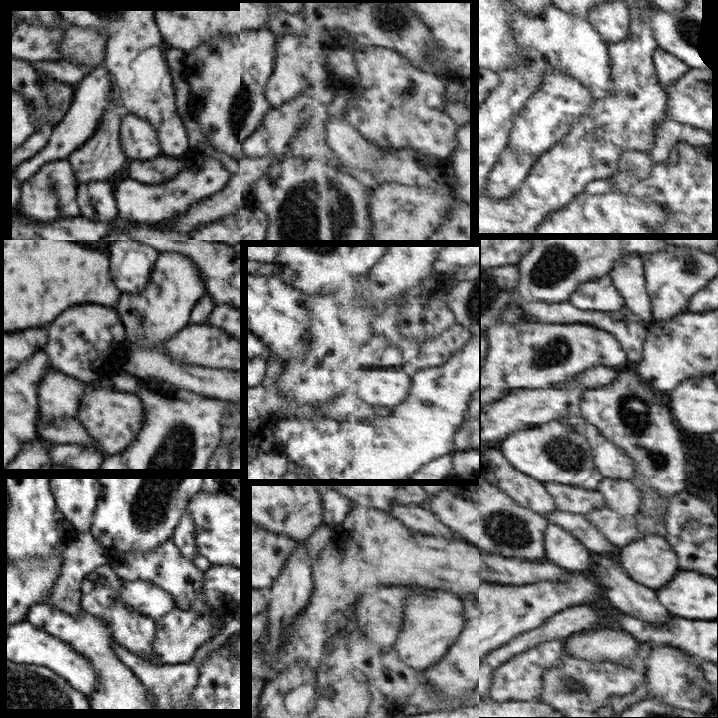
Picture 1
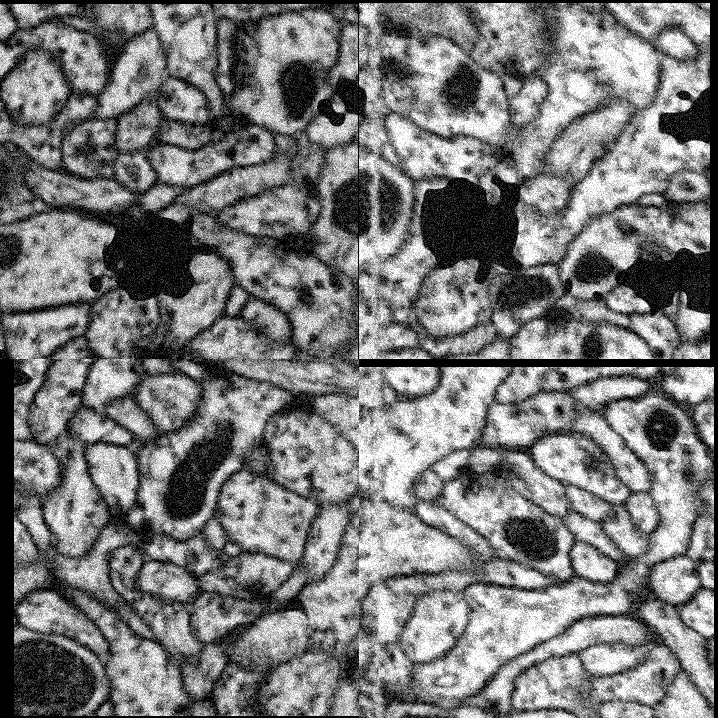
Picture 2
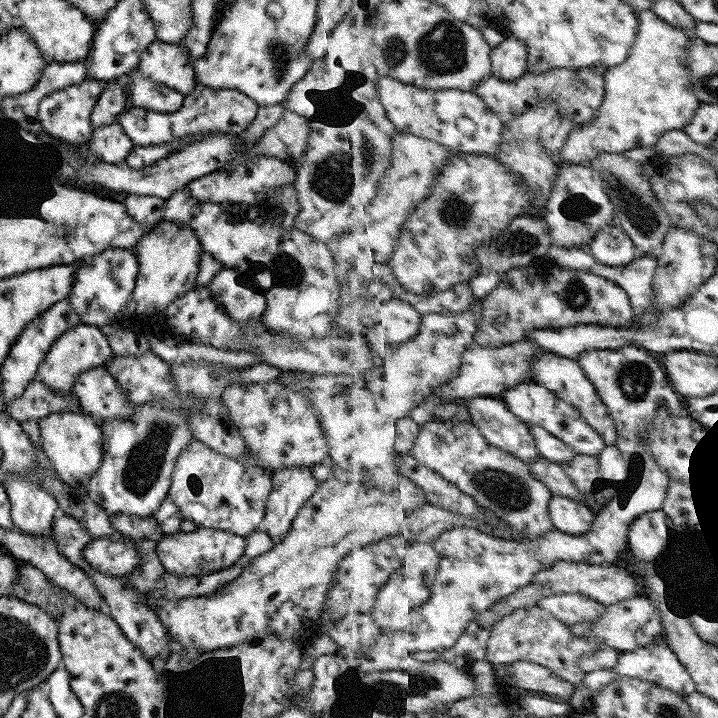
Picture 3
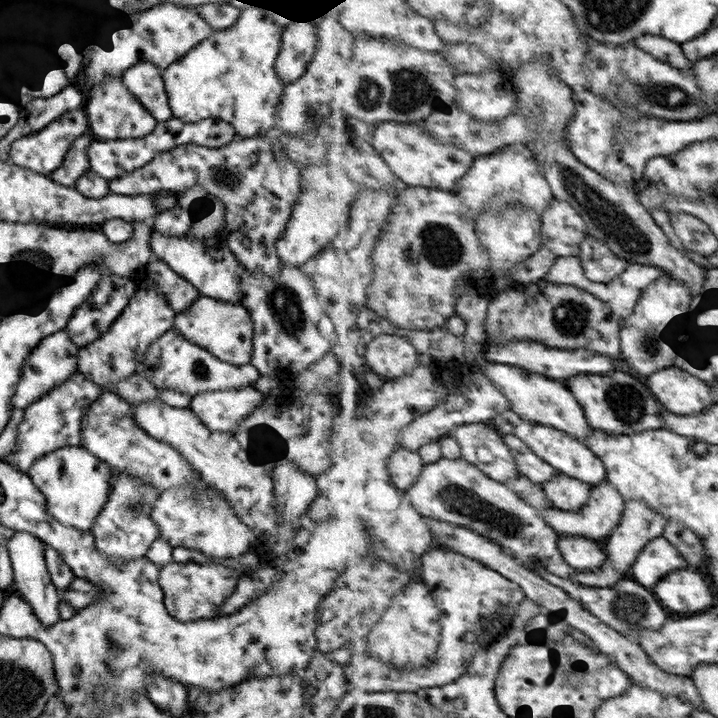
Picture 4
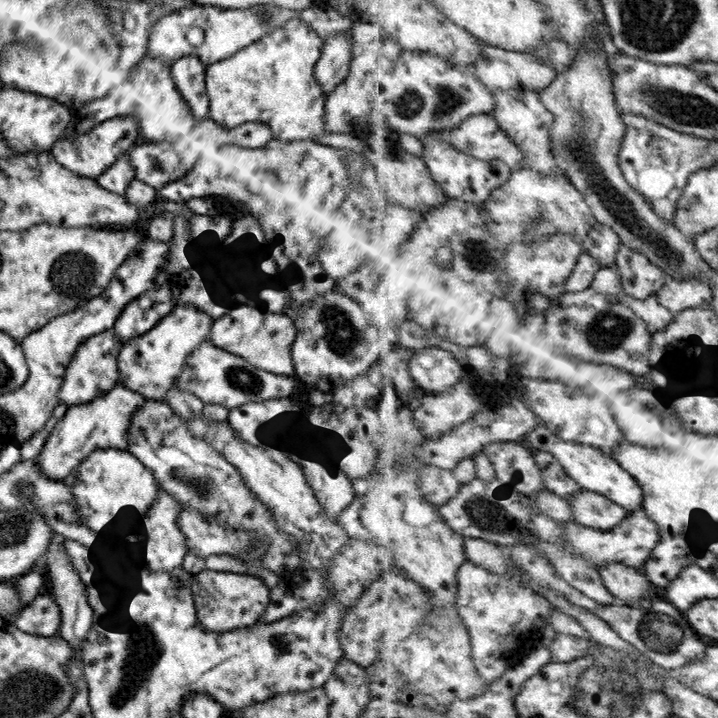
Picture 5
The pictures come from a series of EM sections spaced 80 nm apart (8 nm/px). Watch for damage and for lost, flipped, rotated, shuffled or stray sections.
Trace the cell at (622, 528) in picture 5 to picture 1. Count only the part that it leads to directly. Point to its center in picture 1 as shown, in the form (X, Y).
(622, 495)

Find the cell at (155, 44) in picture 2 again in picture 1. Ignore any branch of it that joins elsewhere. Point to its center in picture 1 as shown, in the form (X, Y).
(91, 96)

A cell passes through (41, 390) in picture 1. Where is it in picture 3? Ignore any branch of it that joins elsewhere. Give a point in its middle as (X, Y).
(82, 347)

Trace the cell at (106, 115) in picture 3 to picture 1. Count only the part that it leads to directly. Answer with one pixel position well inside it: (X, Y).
(102, 155)

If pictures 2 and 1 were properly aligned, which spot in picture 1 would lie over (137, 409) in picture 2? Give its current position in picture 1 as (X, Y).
(91, 432)

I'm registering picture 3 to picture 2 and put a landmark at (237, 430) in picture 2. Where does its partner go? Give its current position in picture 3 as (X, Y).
(196, 402)

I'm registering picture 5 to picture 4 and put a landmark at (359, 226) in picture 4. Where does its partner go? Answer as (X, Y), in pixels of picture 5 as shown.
(396, 234)

